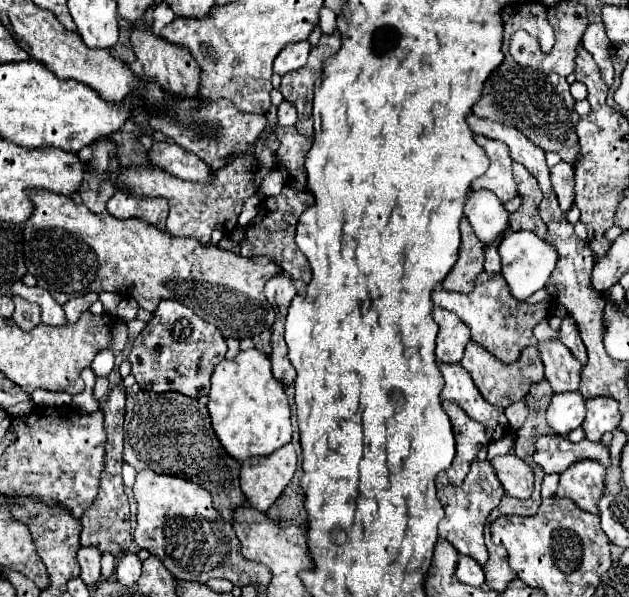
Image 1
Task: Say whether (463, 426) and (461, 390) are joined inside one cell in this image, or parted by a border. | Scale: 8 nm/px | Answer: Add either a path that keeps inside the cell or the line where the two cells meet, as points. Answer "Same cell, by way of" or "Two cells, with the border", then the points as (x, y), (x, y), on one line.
Two cells, with the border (442, 401), (451, 400), (458, 404), (472, 420), (484, 426), (486, 434), (491, 440)

